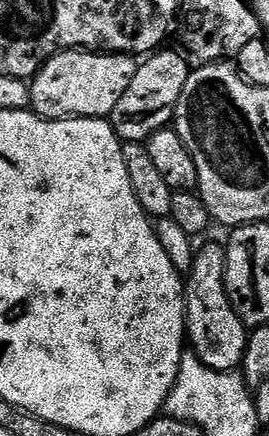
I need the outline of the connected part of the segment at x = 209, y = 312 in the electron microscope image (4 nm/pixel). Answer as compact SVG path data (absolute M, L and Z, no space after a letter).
M221 244L206 245L195 252L194 262L184 277L186 294L186 336L188 345L208 368L217 372L237 370L246 354L248 327L236 315L226 294L224 271L226 251Z

